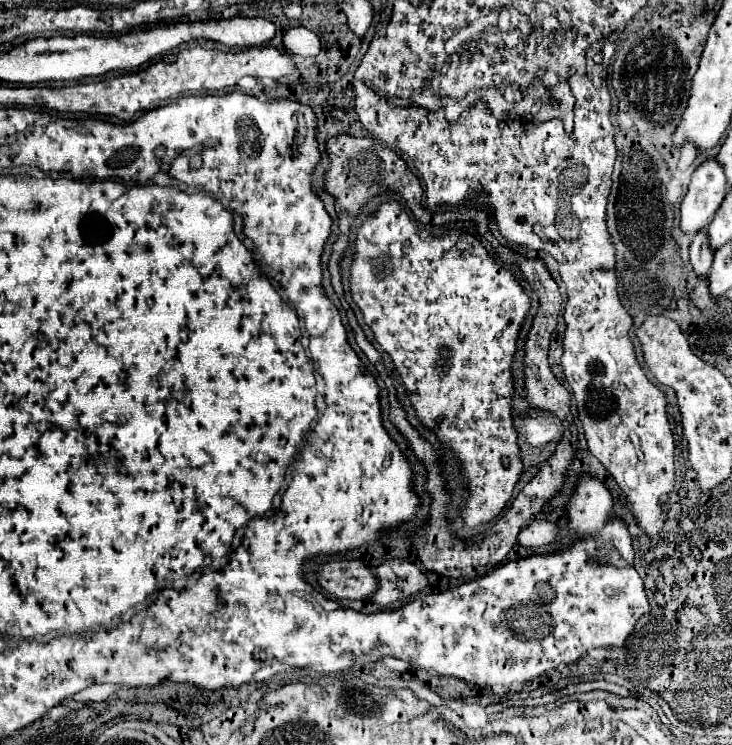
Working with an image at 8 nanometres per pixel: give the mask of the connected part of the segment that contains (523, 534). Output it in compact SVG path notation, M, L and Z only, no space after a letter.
M532 521L518 535L518 543L526 547L538 547L552 541L556 541L556 525L550 521Z

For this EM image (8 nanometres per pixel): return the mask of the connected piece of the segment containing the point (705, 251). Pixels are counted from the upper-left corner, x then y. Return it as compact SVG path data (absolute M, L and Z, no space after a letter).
M700 231L700 235L692 237L690 263L692 263L696 277L706 277L712 267L712 251L708 247L708 235L704 231Z

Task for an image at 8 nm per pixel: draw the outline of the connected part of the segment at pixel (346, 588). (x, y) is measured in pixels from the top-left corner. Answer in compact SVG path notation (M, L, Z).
M332 559L316 571L318 583L338 599L364 599L376 589L376 579L364 561Z

